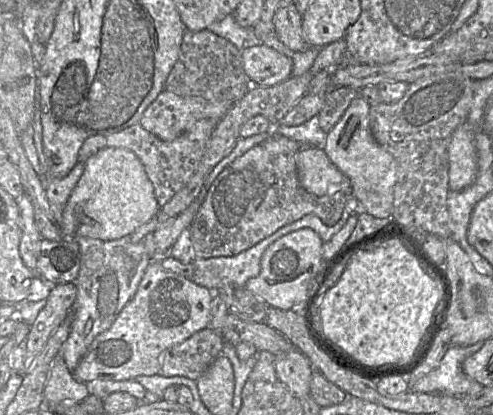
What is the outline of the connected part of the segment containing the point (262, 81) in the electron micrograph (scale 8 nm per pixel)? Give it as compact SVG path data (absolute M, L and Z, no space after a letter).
M262 43L241 50L243 70L250 79L251 87L271 87L284 82L292 76L293 61L273 48Z

